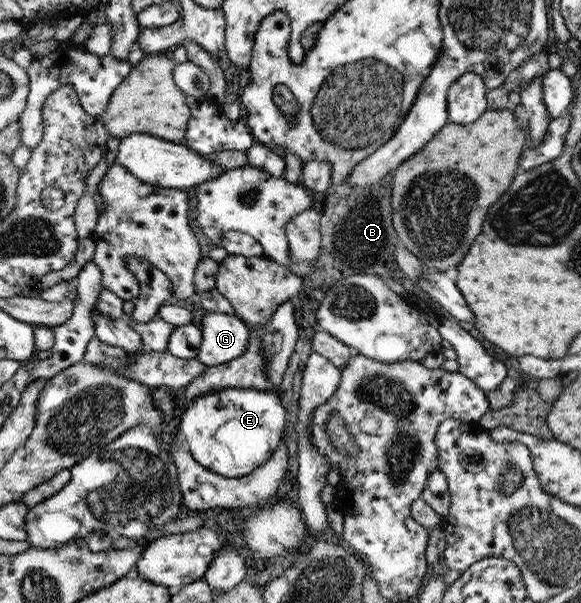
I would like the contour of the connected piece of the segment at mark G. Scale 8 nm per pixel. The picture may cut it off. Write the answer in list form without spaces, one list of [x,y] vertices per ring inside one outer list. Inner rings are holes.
[[[207,312],[201,320],[202,344],[196,359],[217,366],[239,359],[250,346],[250,330],[237,315]]]

